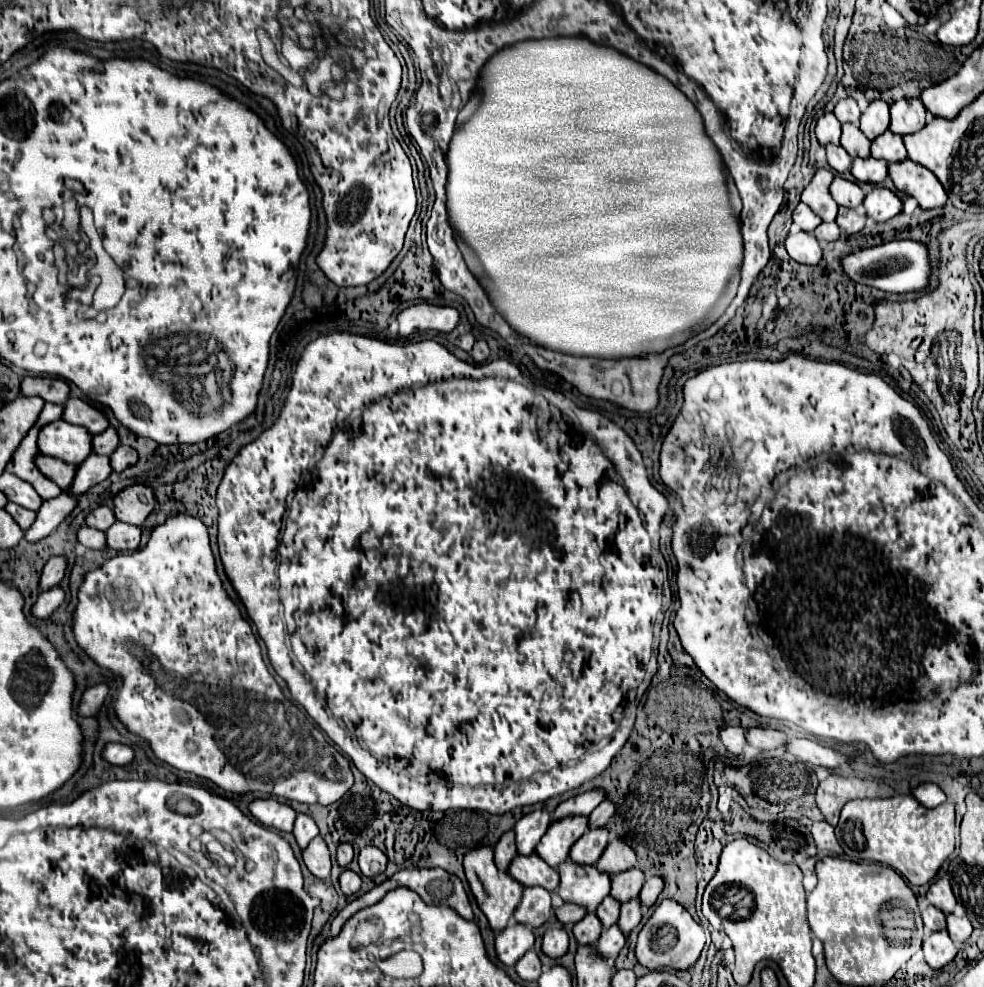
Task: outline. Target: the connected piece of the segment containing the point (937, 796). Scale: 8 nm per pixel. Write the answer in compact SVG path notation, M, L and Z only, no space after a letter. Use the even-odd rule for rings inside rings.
M922 783L922 785L918 785L918 787L912 791L912 795L914 795L924 807L938 807L938 805L942 805L942 803L946 801L944 791L942 791L938 785L934 785L934 783Z

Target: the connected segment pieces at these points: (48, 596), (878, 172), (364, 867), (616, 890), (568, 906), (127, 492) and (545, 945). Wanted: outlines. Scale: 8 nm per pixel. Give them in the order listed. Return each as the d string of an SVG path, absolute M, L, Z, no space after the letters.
M54 587L50 591L40 593L38 601L32 605L32 615L38 619L46 619L52 615L52 611L64 601L64 591L60 587Z
M854 159L852 161L852 175L860 183L882 183L888 175L888 163L882 163L882 159Z
M364 847L358 855L358 863L360 863L360 871L366 877L374 877L378 873L384 873L386 855L378 847Z
M634 867L630 871L622 871L618 875L612 877L612 889L610 889L610 897L616 899L620 905L628 903L630 899L640 895L640 889L644 885L644 873Z
M560 903L554 907L554 915L562 925L574 925L586 915L586 911L582 911L582 907L574 907L572 903Z
M130 485L116 493L114 497L114 515L122 523L142 525L144 519L154 511L156 499L150 487Z
M550 929L544 933L542 939L542 953L558 959L568 951L568 933L564 929Z

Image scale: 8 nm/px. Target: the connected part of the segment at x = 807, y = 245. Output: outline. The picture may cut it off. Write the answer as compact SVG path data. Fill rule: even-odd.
M800 231L786 237L786 251L788 255L804 265L818 265L822 259L822 249L812 233Z

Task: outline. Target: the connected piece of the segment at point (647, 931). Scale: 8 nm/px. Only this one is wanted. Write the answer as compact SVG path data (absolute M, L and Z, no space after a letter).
M664 899L654 915L648 919L648 923L642 927L640 935L638 935L638 943L636 943L636 959L642 967L646 967L648 971L656 971L656 969L664 969L664 967L672 967L672 969L688 969L692 967L702 949L704 949L706 937L702 927L690 917L690 913L676 901L672 899Z

